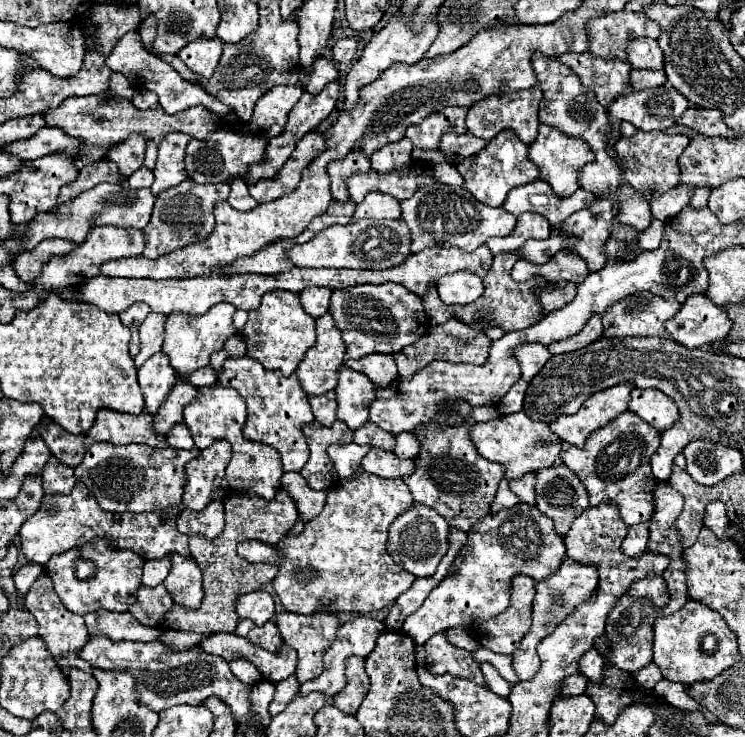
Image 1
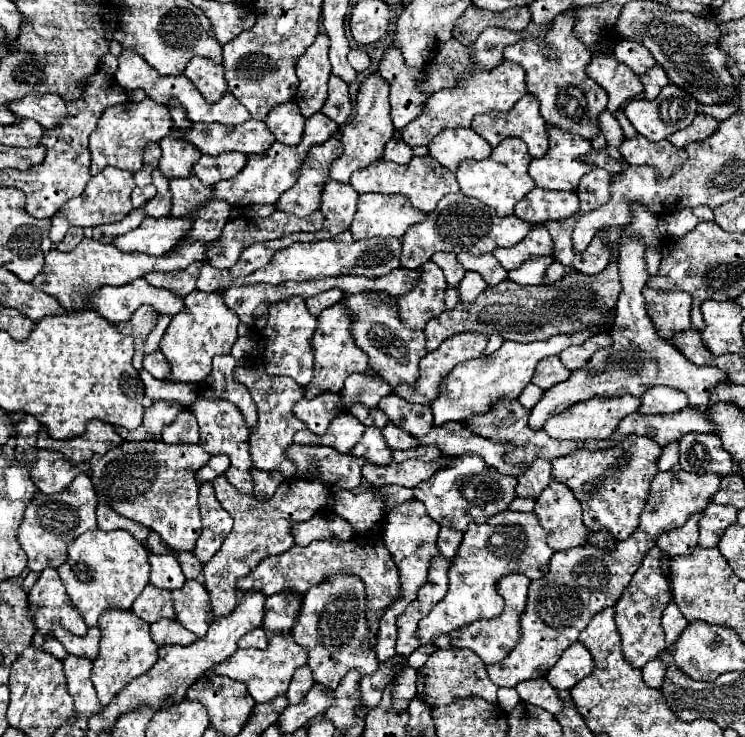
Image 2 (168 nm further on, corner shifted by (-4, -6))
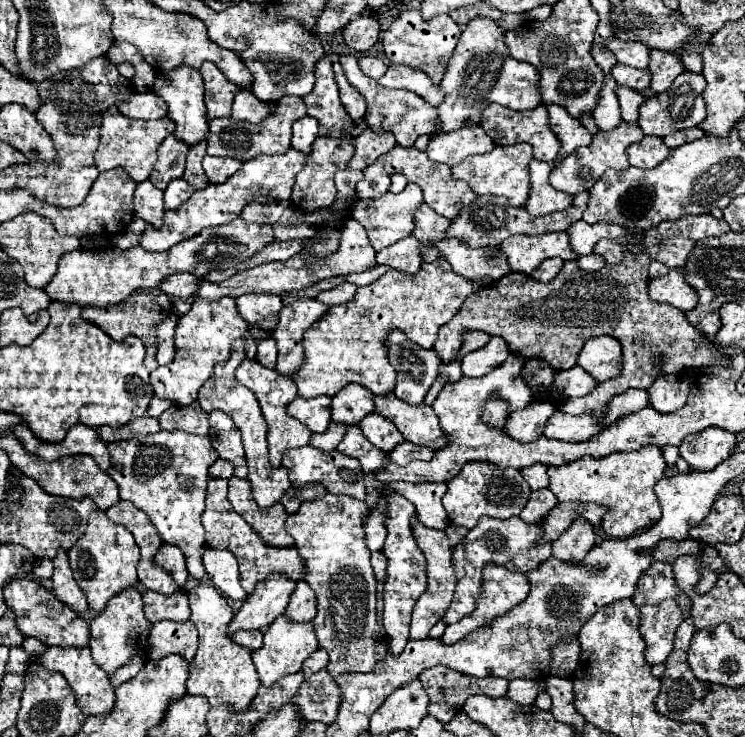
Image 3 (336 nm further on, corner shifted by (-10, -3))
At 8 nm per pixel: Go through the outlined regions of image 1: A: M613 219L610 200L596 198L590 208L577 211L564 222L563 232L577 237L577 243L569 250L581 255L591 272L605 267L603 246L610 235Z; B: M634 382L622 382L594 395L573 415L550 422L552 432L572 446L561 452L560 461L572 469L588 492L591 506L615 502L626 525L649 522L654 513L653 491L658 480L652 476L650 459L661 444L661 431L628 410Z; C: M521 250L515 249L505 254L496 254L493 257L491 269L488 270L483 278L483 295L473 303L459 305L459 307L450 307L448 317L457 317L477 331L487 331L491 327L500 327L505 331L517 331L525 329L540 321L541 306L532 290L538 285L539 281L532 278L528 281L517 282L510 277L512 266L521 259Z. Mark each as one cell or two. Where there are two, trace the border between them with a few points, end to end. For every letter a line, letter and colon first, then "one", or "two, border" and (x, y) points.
A: one
B: two, border (627, 410), (624, 410), (612, 420), (594, 430), (581, 447), (572, 446)
C: one

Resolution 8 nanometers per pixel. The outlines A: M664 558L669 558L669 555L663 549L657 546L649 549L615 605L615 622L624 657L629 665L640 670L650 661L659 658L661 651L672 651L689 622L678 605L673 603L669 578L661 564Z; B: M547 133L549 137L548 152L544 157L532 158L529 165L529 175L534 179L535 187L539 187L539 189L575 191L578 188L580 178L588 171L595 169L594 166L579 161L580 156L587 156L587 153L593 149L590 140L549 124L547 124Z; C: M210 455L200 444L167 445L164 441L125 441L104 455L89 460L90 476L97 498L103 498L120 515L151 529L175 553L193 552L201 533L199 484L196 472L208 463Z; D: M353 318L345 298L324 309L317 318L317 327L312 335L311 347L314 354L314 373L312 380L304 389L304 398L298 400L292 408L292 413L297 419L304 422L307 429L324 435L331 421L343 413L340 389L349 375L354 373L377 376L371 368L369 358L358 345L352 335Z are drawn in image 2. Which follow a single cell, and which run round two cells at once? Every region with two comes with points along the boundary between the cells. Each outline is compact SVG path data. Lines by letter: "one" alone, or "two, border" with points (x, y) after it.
A: two, border (672, 602), (665, 607), (660, 617), (665, 649)
B: one
C: one
D: two, border (338, 393), (327, 391), (312, 398), (304, 398)

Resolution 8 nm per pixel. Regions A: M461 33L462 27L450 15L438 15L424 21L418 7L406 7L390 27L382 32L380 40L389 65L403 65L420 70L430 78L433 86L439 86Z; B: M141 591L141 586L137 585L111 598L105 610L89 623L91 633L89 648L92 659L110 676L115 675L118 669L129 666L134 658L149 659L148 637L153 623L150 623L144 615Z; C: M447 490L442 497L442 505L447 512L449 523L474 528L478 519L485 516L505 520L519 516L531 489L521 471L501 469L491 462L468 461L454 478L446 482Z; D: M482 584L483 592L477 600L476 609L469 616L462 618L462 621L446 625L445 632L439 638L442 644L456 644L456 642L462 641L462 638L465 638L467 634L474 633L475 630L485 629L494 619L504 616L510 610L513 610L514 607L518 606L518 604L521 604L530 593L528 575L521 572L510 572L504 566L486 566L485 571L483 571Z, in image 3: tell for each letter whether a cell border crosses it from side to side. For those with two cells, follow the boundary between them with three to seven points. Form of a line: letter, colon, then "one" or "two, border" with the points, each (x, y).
A: one
B: one
C: one
D: one

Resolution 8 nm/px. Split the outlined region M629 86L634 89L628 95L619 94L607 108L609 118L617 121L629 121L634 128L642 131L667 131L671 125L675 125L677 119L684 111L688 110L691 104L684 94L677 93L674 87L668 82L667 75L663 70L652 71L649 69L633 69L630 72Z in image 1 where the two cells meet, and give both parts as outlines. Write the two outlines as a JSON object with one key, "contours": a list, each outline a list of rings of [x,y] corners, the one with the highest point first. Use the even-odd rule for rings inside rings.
{"contours":[[[[633,69],[630,72],[629,86],[633,91],[642,91],[648,88],[661,87],[668,82],[663,70]]],[[[670,82],[661,87],[648,88],[642,91],[631,91],[628,95],[619,94],[607,108],[609,118],[617,121],[629,121],[634,128],[642,131],[667,131],[671,125],[675,125],[677,119],[691,104],[684,94],[677,93]]]]}

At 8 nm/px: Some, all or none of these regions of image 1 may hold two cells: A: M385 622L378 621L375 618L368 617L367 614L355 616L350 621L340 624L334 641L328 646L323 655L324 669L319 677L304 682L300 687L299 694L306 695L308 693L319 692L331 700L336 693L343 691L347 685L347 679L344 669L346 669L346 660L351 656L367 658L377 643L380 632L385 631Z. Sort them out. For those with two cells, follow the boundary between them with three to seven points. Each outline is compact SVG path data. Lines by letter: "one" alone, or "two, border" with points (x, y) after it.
A: one

